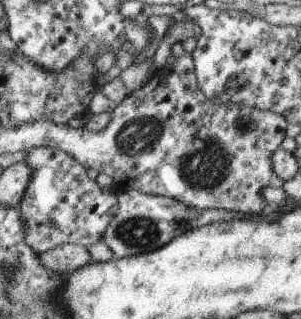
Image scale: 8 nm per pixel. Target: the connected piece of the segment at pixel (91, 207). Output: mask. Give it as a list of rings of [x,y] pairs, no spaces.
[[[39,146],[23,161],[31,171],[18,207],[25,245],[40,254],[58,245],[73,244],[87,248],[101,241],[103,231],[117,211],[116,192],[102,190],[85,175],[86,169],[64,151]]]

